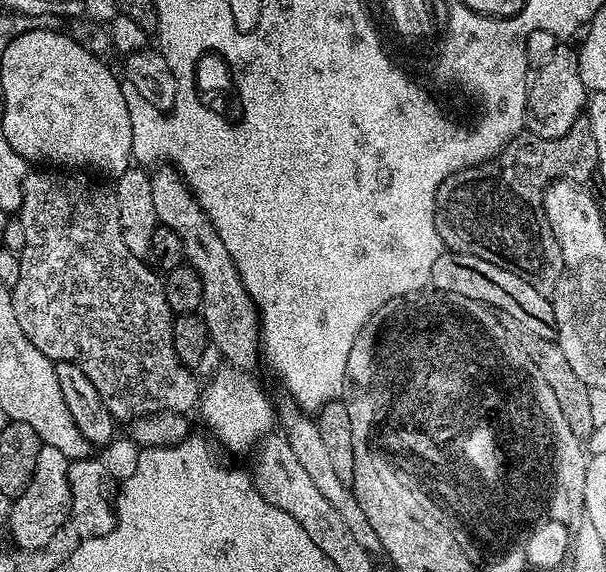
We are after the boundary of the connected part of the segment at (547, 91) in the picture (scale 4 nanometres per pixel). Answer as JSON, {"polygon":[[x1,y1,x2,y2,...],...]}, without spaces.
{"polygon":[[558,44,558,47,550,54,550,59,538,70,538,75,533,75,526,92,526,125,525,129,536,136,562,134,569,130,571,123,576,120,579,108,584,108,588,102,588,91,584,80,580,80,580,64,578,63,578,50,570,44]]}

